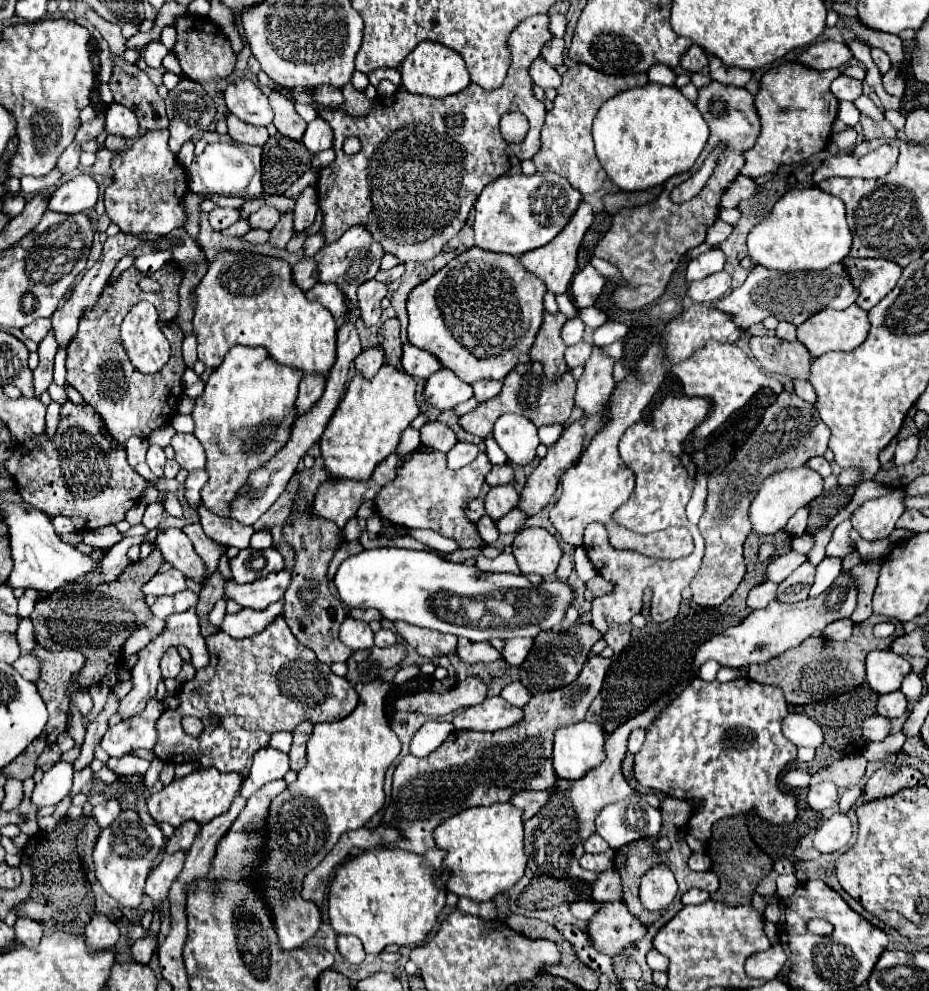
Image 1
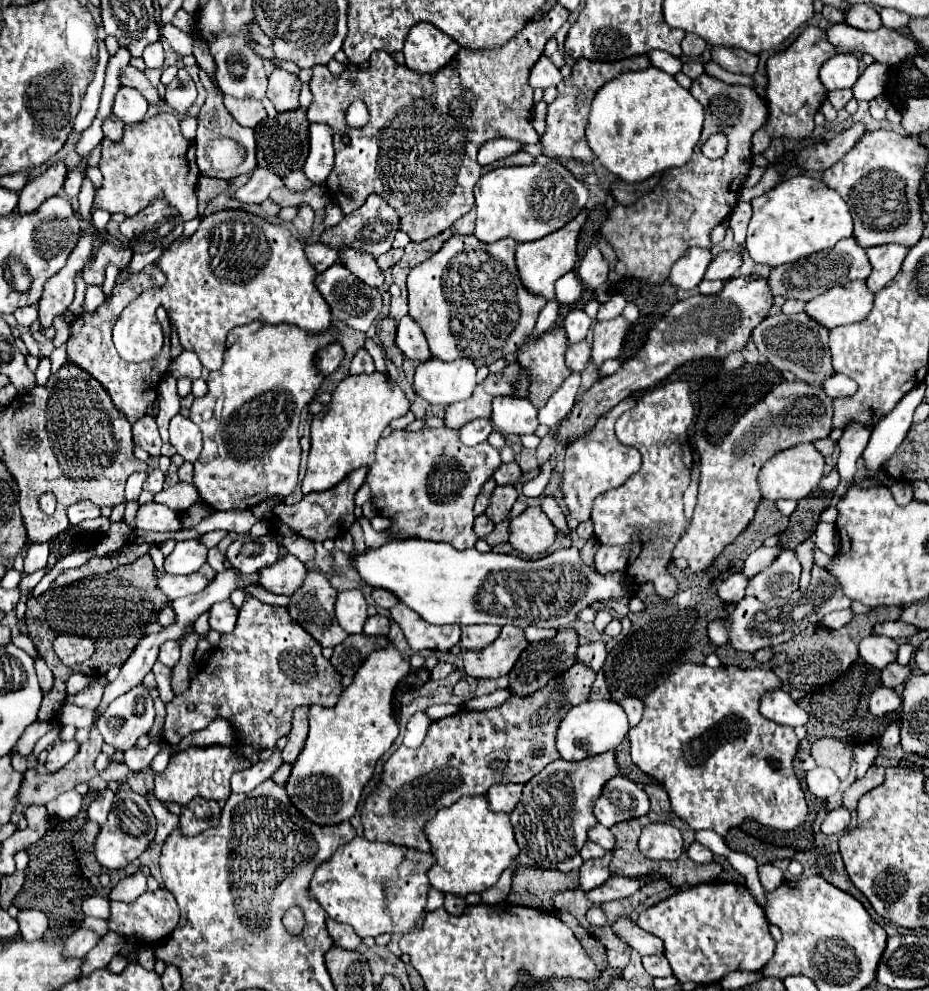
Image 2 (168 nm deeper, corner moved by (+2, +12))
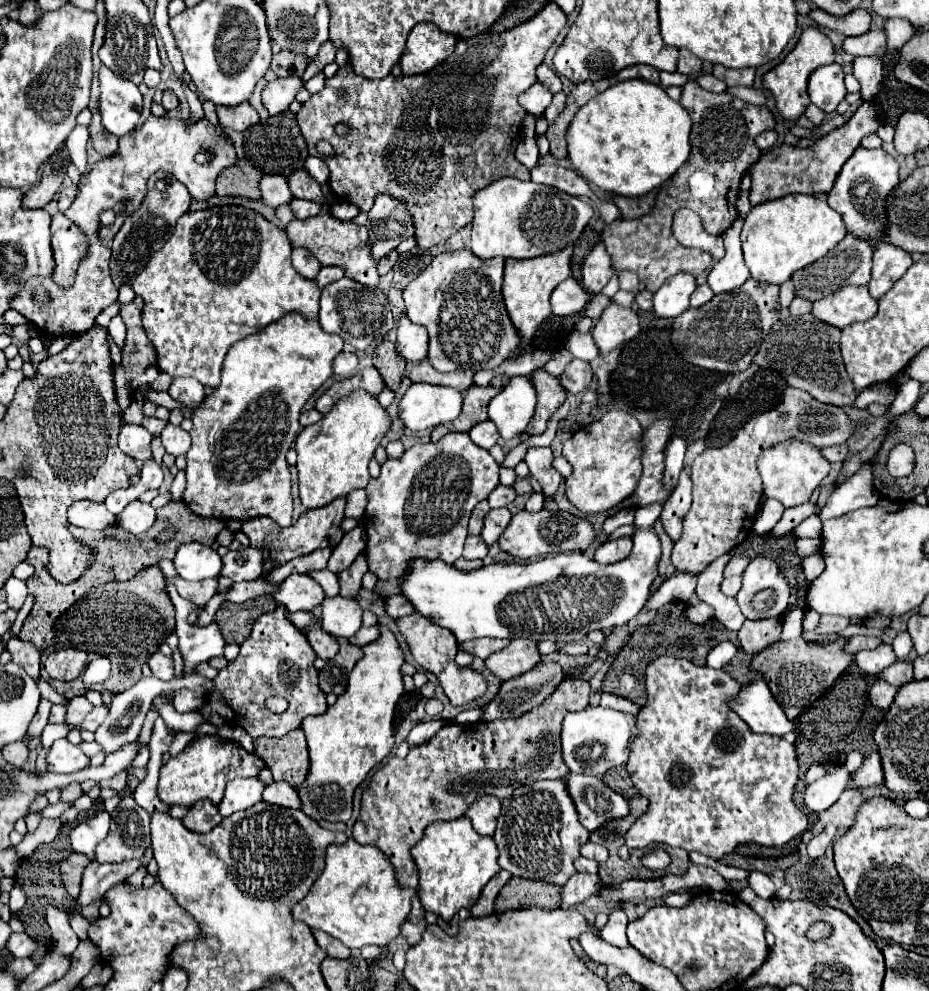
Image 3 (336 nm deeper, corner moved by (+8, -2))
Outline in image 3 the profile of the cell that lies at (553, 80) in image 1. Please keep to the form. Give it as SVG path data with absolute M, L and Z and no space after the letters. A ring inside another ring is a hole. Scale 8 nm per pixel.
M535 82L527 92L523 92L521 96L519 96L519 104L529 112L529 114L541 114L541 112L545 112L545 108L551 104L551 92L543 86L543 84L539 84L539 82Z

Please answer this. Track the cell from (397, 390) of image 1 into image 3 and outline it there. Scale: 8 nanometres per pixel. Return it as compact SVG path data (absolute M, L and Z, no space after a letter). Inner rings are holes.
M363 390L337 402L329 414L317 424L307 426L295 440L299 496L307 510L327 506L339 496L347 496L355 488L365 488L369 482L369 462L381 438L389 430L391 418L381 404Z

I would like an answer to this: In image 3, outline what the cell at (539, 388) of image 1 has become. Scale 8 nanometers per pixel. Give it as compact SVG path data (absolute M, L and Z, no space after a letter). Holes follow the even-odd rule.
M471 386L463 396L461 416L457 416L457 420L449 424L439 424L431 432L431 442L437 442L449 432L469 432L475 424L487 420L487 404L497 394L499 394L499 388L493 388L493 386Z

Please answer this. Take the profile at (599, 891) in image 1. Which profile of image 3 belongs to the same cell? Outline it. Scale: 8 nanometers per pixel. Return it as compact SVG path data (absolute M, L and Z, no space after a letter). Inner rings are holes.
M573 874L561 892L561 902L565 906L575 906L587 900L591 894L601 890L601 880L597 874Z

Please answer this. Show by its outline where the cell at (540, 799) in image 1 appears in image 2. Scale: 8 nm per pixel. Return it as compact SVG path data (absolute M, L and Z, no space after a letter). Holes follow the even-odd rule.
M495 784L489 788L487 798L489 798L489 808L495 812L507 812L515 810L523 796L523 784Z

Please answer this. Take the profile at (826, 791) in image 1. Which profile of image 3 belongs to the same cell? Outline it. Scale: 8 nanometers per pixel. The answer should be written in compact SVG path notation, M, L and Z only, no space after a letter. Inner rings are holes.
M837 766L835 772L825 774L817 782L809 784L805 790L805 806L813 812L823 812L833 806L839 794L847 788L851 774L845 766Z

